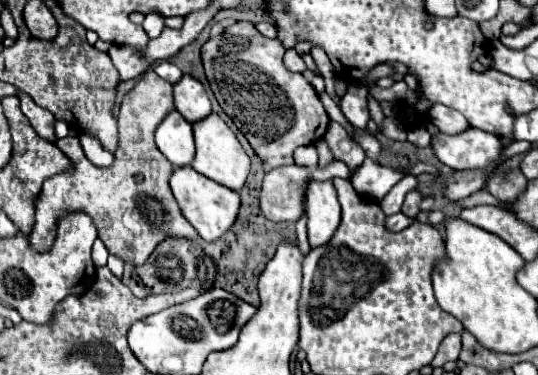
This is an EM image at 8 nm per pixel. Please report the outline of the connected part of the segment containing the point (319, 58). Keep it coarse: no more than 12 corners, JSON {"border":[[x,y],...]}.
{"border":[[314,46],[311,55],[325,82],[325,91],[340,107],[335,93],[334,67],[324,50]]}

